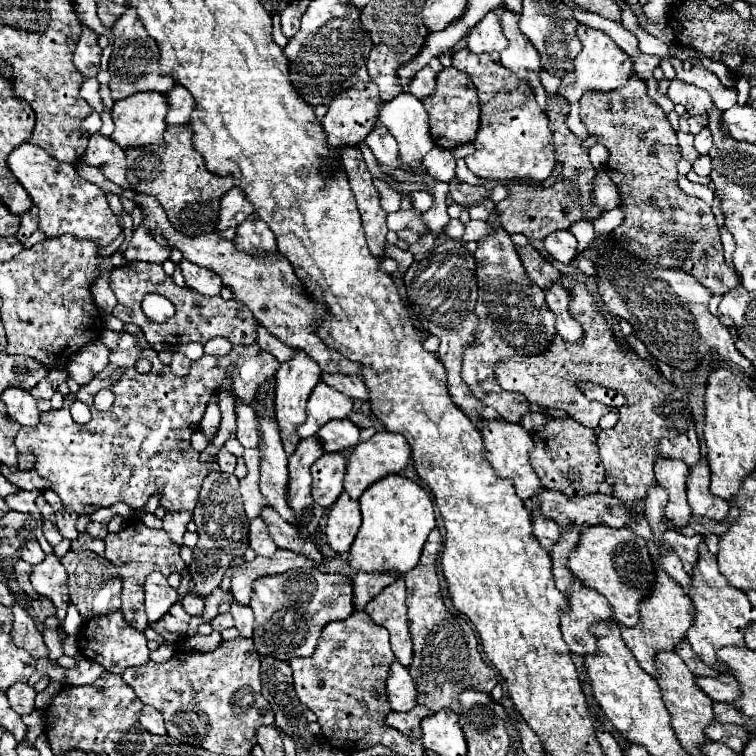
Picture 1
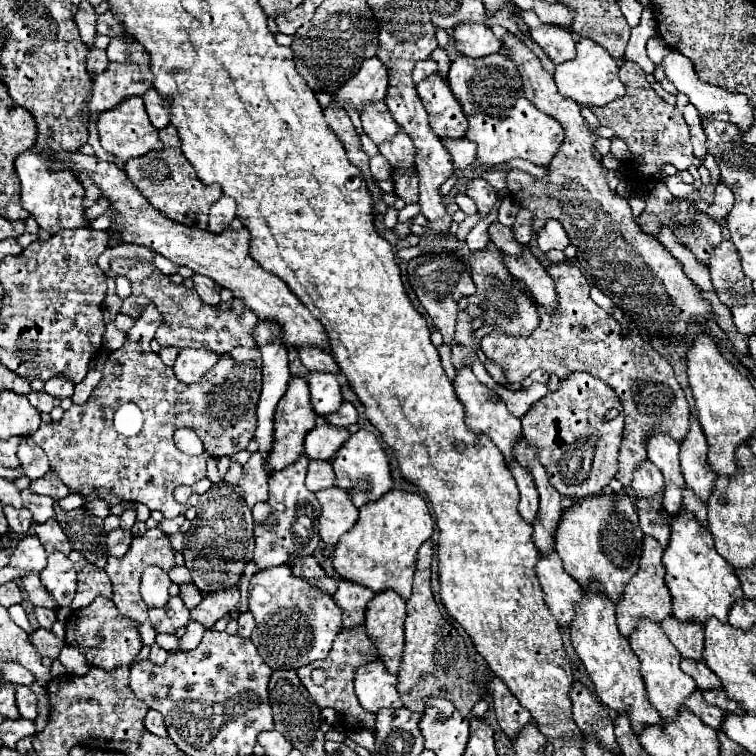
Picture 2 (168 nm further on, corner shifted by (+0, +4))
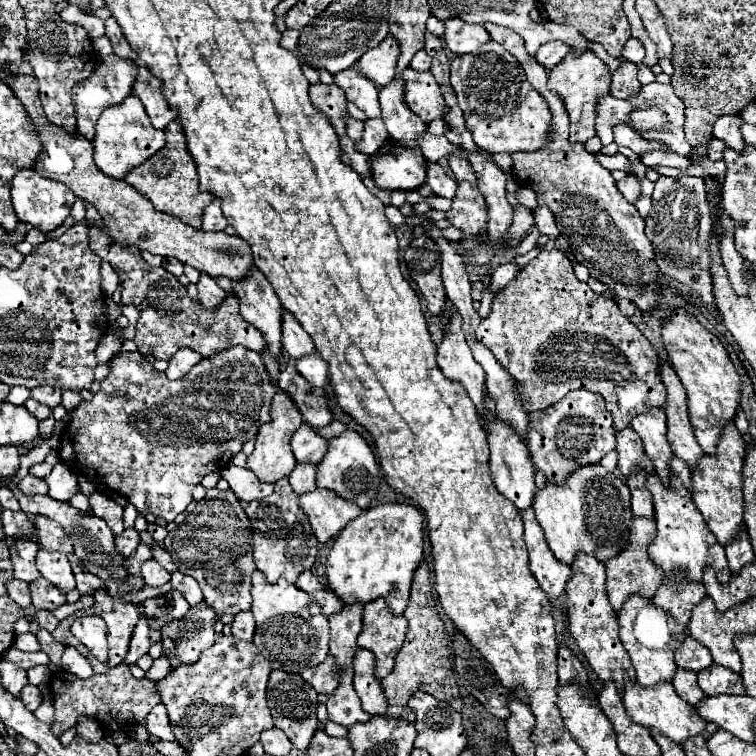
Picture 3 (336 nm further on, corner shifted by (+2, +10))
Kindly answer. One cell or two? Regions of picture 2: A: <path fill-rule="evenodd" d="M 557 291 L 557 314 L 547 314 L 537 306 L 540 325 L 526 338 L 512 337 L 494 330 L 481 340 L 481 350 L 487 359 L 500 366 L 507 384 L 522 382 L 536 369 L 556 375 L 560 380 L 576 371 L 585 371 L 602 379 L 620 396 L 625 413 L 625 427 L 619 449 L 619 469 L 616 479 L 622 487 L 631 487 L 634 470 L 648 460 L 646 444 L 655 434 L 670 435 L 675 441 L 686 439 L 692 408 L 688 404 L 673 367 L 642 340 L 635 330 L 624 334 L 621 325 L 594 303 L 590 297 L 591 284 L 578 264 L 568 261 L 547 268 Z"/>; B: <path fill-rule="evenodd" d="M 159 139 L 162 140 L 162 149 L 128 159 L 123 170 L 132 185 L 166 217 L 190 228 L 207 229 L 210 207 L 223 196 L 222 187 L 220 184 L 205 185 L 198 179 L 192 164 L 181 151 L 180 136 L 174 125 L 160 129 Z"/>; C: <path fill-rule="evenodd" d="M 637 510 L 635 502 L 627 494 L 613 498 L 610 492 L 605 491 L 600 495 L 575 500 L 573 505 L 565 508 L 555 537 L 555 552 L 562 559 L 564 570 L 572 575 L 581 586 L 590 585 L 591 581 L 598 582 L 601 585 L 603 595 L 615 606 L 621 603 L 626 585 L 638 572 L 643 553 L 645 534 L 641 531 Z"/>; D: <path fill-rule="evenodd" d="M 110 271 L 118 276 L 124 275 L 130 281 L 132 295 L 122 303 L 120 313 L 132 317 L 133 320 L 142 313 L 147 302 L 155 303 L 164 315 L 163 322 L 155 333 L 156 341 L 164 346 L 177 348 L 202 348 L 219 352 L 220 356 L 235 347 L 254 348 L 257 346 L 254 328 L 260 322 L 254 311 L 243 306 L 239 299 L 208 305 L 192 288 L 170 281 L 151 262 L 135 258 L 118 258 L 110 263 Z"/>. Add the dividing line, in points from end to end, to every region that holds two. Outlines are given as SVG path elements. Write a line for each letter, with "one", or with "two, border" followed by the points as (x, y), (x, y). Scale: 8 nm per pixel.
A: one
B: one
C: one
D: one

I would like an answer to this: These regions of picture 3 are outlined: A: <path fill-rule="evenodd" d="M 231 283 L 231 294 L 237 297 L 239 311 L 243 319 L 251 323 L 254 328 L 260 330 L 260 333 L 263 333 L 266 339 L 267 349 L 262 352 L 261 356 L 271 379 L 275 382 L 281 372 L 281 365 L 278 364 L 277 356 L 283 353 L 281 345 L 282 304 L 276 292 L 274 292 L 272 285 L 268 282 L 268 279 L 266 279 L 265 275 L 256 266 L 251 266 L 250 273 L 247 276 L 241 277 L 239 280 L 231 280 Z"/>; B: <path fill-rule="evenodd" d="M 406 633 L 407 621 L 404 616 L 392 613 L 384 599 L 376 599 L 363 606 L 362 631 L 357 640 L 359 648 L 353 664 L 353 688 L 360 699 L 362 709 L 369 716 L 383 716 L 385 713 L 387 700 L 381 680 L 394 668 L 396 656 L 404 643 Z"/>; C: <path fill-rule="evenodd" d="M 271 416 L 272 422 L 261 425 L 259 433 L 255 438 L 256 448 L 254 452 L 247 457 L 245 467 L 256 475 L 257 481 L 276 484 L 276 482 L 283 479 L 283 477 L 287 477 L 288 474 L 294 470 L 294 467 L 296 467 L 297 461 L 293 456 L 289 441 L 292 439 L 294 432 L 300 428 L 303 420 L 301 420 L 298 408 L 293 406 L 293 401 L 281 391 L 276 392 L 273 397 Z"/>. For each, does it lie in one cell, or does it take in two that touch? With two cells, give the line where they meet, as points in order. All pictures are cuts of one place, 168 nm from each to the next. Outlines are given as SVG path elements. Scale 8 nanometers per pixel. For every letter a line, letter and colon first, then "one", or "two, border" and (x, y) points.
A: one
B: two, border (359, 648), (366, 648), (373, 655), (375, 659), (374, 673), (380, 680)
C: one

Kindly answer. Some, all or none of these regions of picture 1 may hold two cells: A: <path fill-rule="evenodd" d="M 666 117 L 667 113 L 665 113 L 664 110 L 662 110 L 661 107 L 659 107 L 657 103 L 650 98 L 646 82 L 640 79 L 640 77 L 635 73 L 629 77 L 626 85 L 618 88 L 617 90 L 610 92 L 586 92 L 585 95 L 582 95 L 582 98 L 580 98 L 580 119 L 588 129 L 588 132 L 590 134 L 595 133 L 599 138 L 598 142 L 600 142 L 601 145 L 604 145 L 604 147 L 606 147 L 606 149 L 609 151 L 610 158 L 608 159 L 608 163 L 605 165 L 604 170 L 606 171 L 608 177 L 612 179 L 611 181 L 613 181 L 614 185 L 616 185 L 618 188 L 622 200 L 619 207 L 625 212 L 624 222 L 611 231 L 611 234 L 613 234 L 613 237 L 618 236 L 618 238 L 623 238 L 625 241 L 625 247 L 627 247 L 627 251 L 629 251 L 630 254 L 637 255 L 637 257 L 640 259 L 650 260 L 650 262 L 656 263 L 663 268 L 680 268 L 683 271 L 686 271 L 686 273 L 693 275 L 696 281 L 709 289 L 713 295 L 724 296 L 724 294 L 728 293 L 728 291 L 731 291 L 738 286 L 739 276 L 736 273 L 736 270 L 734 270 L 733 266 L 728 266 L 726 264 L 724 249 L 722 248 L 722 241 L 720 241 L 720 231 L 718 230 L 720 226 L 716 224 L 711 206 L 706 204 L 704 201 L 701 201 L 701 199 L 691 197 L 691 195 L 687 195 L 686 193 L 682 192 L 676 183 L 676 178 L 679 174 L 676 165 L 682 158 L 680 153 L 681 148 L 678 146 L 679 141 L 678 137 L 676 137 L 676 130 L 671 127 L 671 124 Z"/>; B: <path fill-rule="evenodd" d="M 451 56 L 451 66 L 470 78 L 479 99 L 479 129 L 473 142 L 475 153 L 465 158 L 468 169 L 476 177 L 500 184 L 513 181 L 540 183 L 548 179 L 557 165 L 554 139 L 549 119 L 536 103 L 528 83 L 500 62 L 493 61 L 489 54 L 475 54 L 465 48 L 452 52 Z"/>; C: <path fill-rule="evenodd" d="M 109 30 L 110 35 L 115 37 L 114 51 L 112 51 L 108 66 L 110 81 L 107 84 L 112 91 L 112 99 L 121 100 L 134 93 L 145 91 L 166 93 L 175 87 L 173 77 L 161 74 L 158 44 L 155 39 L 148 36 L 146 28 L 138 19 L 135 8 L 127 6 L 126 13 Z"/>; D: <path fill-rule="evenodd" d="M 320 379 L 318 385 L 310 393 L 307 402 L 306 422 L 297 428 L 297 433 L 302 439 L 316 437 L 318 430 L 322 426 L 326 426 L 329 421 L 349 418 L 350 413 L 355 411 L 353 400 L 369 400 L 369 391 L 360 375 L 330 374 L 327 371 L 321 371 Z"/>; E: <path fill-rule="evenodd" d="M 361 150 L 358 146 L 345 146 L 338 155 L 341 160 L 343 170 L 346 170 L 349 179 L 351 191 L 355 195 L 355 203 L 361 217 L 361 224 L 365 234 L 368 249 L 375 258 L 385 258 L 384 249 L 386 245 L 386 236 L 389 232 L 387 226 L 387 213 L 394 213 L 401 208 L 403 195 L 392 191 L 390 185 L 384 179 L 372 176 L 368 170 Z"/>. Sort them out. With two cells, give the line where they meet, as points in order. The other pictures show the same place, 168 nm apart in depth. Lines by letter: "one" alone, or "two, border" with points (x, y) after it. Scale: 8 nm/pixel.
A: one
B: one
C: one
D: two, border (321, 380), (340, 390), (352, 400)
E: two, border (373, 178), (373, 185), (380, 196), (380, 205), (387, 212)

